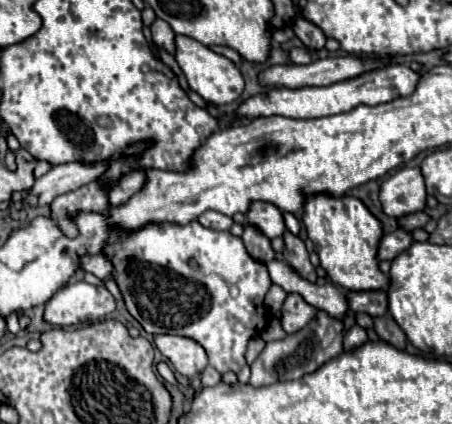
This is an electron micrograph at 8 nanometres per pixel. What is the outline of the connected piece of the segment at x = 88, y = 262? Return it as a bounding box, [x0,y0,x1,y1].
[81,254,113,280]

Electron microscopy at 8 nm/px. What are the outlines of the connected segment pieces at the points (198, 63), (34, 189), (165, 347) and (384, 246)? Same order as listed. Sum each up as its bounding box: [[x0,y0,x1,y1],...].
[[175,34,243,106],[25,162,107,208],[155,334,209,378],[377,228,413,260]]

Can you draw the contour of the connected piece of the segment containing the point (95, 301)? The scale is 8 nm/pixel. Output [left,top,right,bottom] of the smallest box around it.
[45,280,115,326]

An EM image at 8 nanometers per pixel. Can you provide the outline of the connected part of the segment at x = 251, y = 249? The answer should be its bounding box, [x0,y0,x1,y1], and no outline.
[243,224,273,264]

